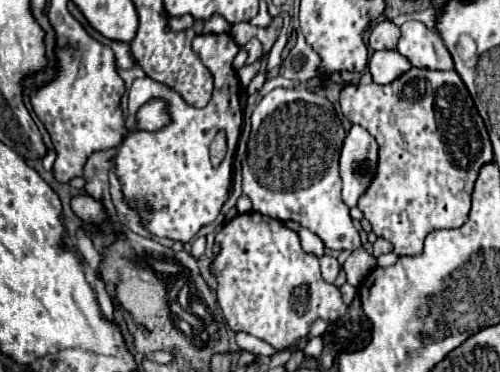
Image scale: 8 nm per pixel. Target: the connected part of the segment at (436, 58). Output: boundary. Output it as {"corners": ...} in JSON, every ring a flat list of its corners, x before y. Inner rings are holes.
{"corners":[[407,21,401,25,401,39,397,51,407,57,413,67,435,71,453,69,453,59,441,37,419,21]]}

